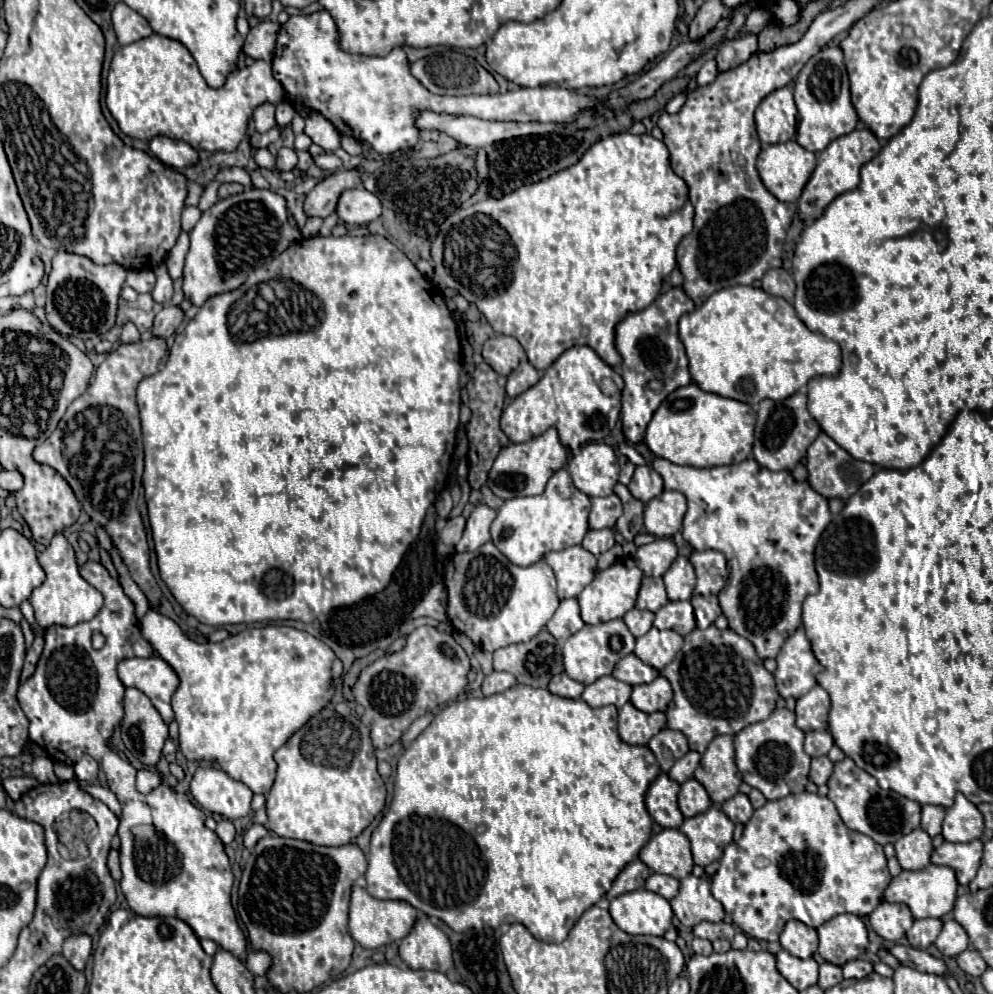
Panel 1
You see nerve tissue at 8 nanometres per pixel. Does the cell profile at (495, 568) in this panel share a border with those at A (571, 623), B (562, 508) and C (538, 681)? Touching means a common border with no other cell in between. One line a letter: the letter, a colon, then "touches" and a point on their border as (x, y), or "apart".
A: touches (554, 613)
B: touches (509, 559)
C: touches (520, 642)

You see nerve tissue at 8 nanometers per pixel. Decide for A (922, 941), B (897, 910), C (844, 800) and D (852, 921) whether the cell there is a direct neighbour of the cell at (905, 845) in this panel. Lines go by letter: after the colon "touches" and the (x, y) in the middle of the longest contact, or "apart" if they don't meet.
A: apart
B: apart
C: touches (906, 833)
D: apart

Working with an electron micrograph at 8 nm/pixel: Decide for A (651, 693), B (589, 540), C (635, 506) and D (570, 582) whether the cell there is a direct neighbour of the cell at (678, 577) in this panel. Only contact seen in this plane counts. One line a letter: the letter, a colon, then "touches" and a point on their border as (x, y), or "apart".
A: apart
B: apart
C: apart
D: apart

